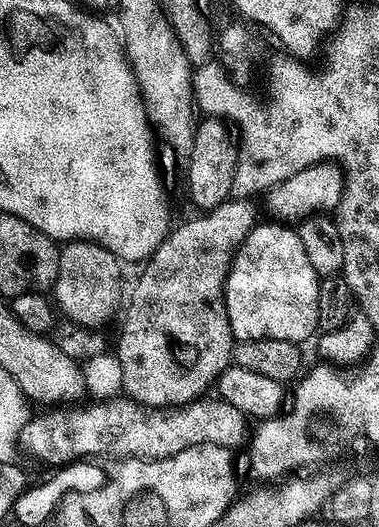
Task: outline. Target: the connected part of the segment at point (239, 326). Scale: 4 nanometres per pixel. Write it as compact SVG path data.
M259 222L234 254L234 262L230 264L226 278L226 308L235 340L247 343L257 339L279 339L305 344L305 339L318 331L319 282L316 269L312 269L304 253L304 245L300 245L297 230L293 226L281 227L278 223Z

